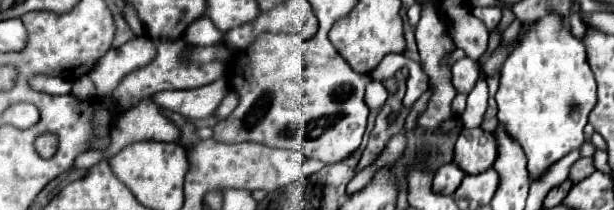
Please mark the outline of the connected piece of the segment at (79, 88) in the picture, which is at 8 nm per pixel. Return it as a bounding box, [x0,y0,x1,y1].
[71,76,97,100]

